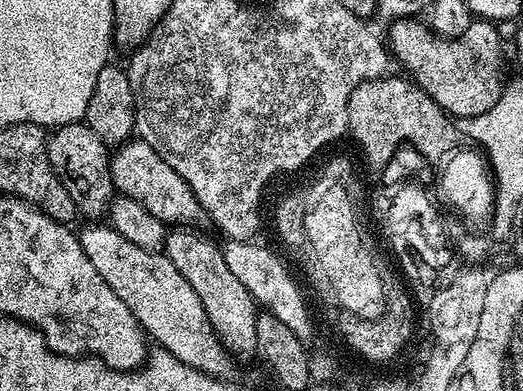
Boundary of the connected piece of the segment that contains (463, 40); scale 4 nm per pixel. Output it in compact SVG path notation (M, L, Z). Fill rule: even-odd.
M405 17L390 25L389 43L392 55L407 68L406 73L430 98L456 119L485 113L501 97L507 83L505 48L492 21L474 19L457 38L441 37L414 17Z

